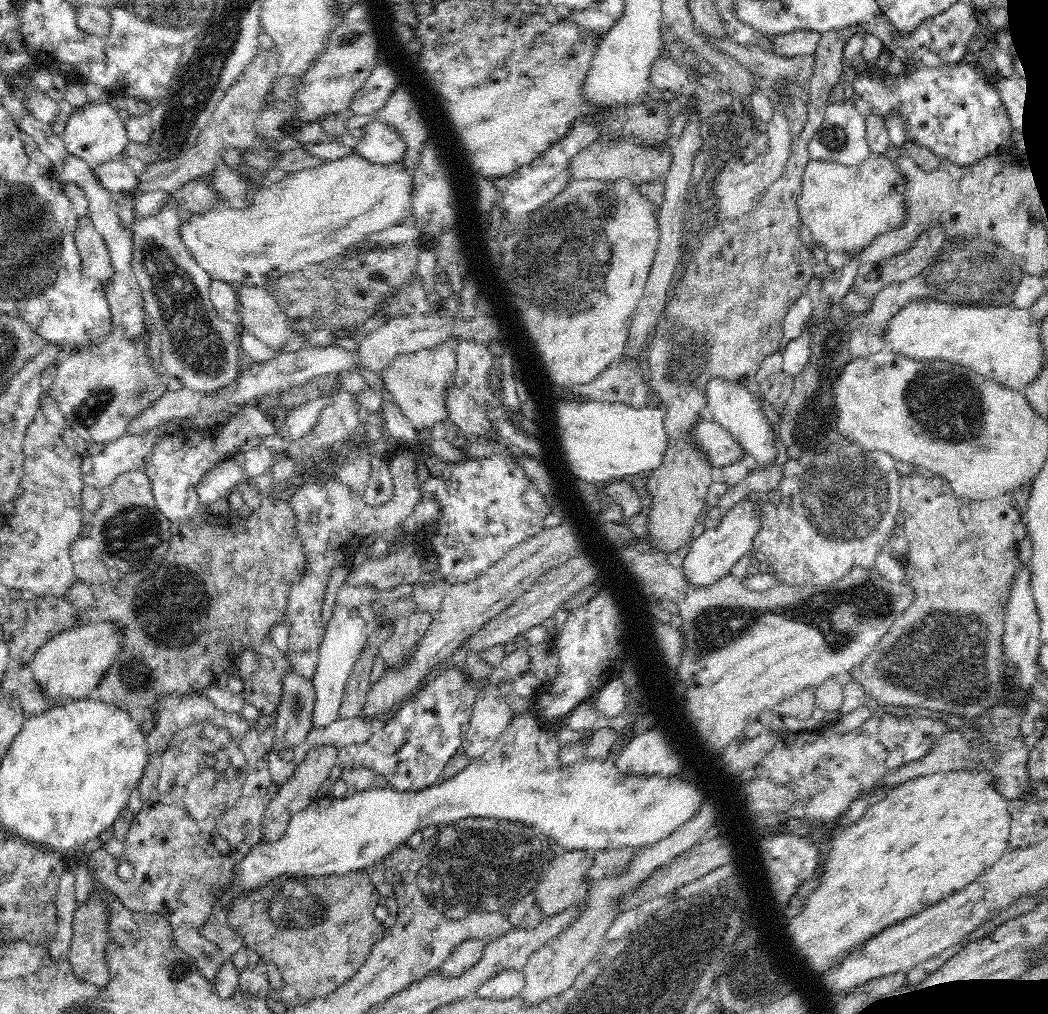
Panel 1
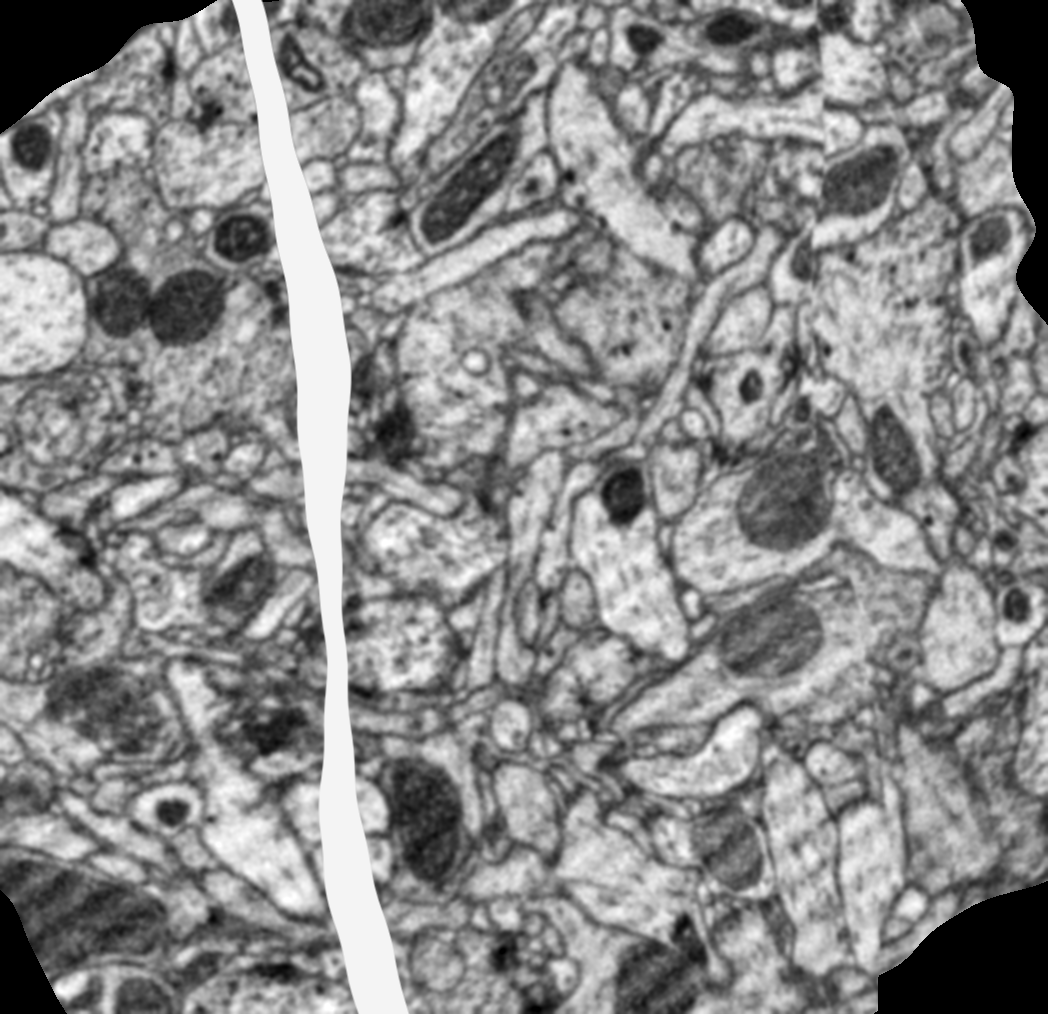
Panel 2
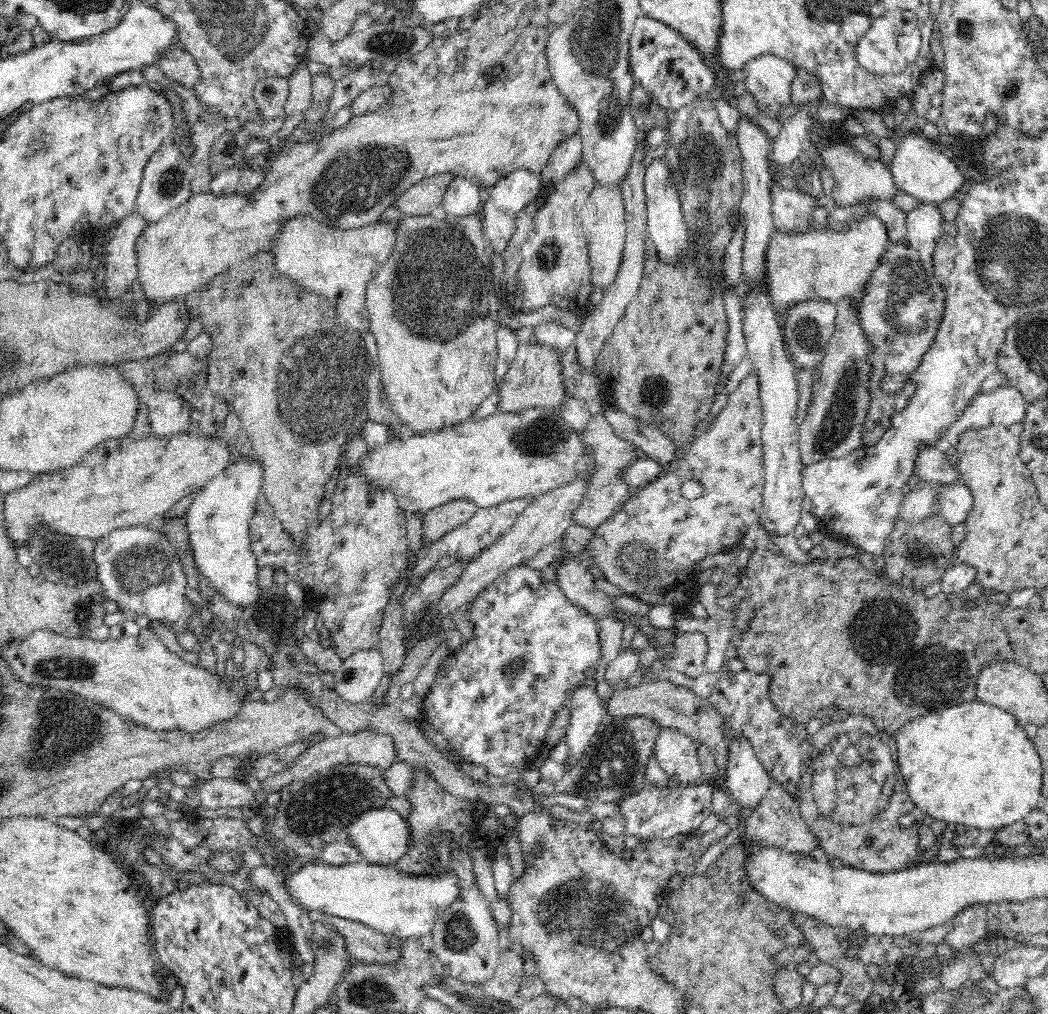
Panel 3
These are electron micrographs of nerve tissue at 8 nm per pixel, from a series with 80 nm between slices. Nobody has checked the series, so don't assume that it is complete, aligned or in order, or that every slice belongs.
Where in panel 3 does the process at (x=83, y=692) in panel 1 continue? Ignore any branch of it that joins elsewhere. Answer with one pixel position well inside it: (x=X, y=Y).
(x=1002, y=683)

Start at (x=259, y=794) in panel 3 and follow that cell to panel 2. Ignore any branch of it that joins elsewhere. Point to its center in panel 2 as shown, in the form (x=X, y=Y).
(x=451, y=752)

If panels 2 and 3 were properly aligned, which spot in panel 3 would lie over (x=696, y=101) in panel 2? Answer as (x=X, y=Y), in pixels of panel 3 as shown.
(x=768, y=141)

